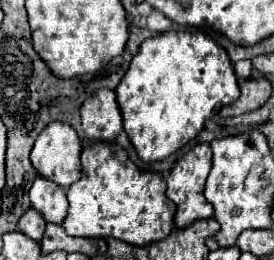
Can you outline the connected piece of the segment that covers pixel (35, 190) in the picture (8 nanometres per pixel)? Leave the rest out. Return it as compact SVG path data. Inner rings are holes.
M37 176L29 190L29 196L33 208L45 218L45 222L63 224L67 216L67 192L63 186Z

